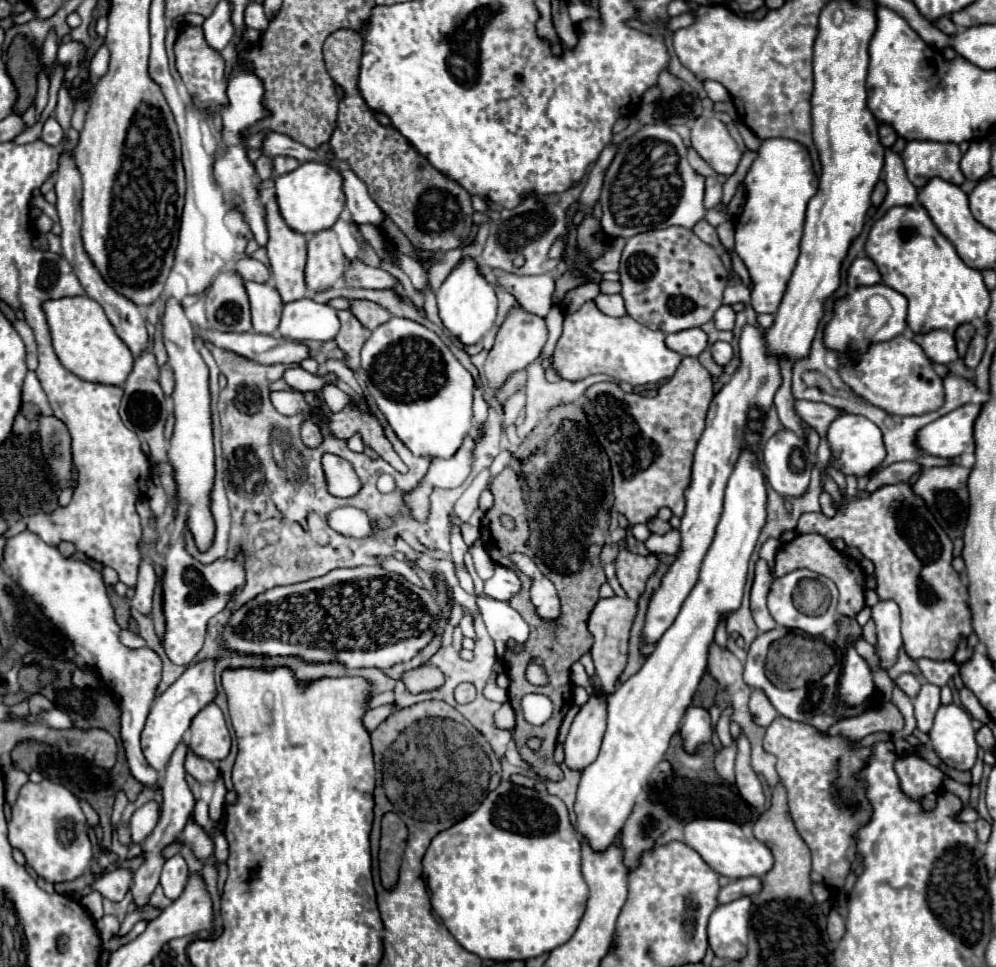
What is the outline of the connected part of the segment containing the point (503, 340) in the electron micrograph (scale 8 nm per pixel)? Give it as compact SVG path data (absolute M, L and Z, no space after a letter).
M513 307L509 311L507 319L503 321L503 325L499 327L495 345L493 345L493 349L489 351L489 355L485 359L485 379L487 379L487 385L493 391L499 391L513 373L523 371L527 365L531 365L541 355L541 349L543 349L545 341L547 341L545 319L537 317L537 315L531 315L531 313L523 311L521 307Z

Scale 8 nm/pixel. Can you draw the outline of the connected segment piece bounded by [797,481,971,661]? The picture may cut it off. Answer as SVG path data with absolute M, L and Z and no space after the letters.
M907 481L881 487L867 499L845 501L843 511L835 517L825 517L823 513L805 513L799 519L797 533L817 533L825 539L841 537L847 547L857 547L865 559L875 565L875 579L877 579L877 595L879 599L895 601L901 609L903 619L903 649L911 659L927 657L933 661L947 661L955 655L959 643L971 635L971 613L967 607L967 587L961 583L959 575L951 567L953 559L953 543L947 533L939 527L923 499L915 495L913 485Z

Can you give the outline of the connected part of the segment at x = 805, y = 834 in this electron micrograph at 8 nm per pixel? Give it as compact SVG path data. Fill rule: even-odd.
M777 717L767 727L763 747L765 747L765 751L769 751L777 757L777 773L789 795L791 817L795 821L795 827L797 827L801 839L811 849L811 855L813 855L811 879L815 883L823 883L833 889L841 889L845 883L845 877L849 875L851 861L855 857L853 835L871 815L871 807L865 799L865 783L861 779L857 779L857 771L863 767L865 759L869 757L869 749L853 751L849 741L843 741L841 737L823 735L807 723L797 723L797 721L785 719L785 717Z

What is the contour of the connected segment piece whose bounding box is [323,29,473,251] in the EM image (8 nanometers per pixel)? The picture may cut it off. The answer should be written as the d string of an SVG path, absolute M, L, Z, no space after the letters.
M353 29L331 33L323 45L325 65L329 75L345 89L345 99L339 101L337 127L329 139L333 155L349 165L349 169L367 185L369 195L385 211L385 215L405 233L405 237L423 251L449 251L461 245L471 231L471 195L453 179L441 175L431 163L415 151L415 147L393 127L377 123L357 91L357 73L361 61L363 39Z

